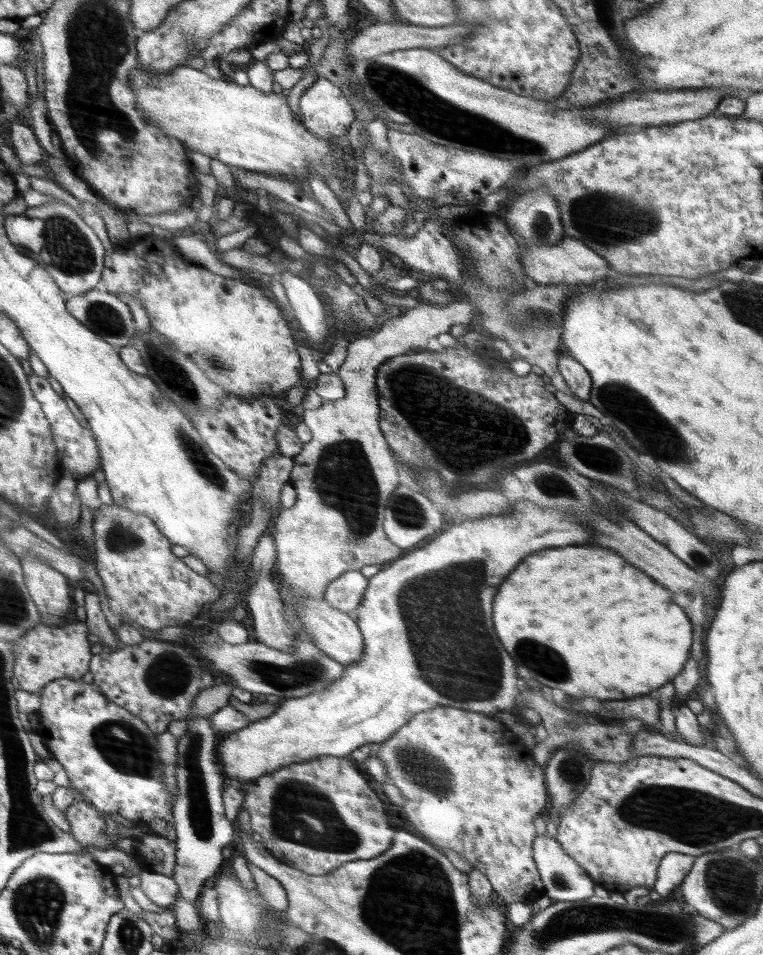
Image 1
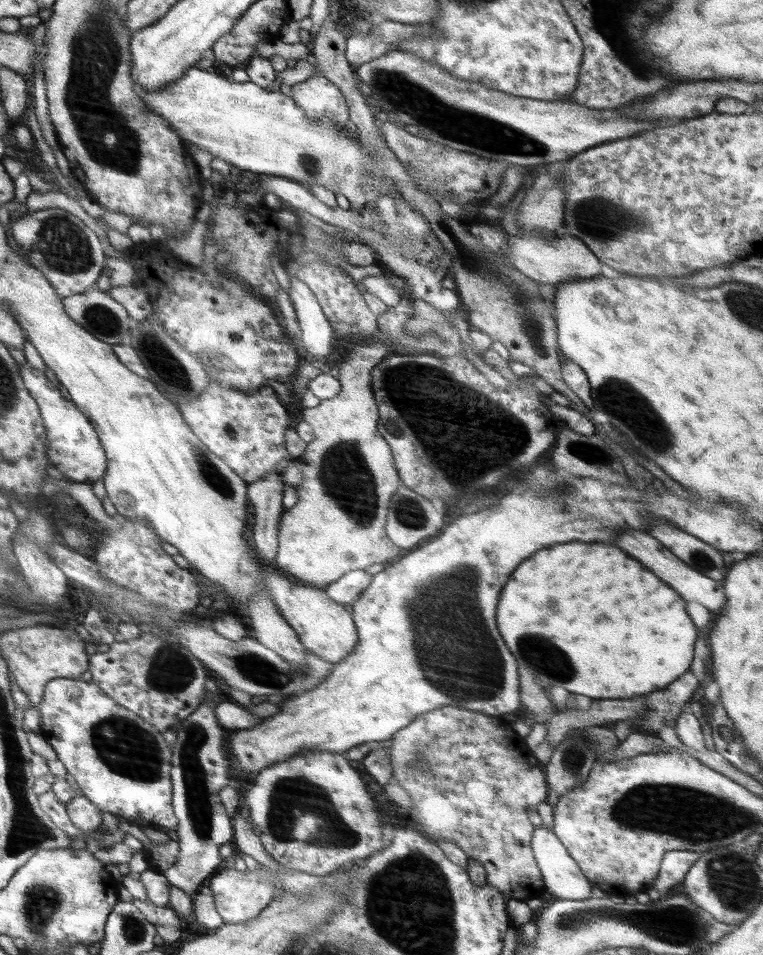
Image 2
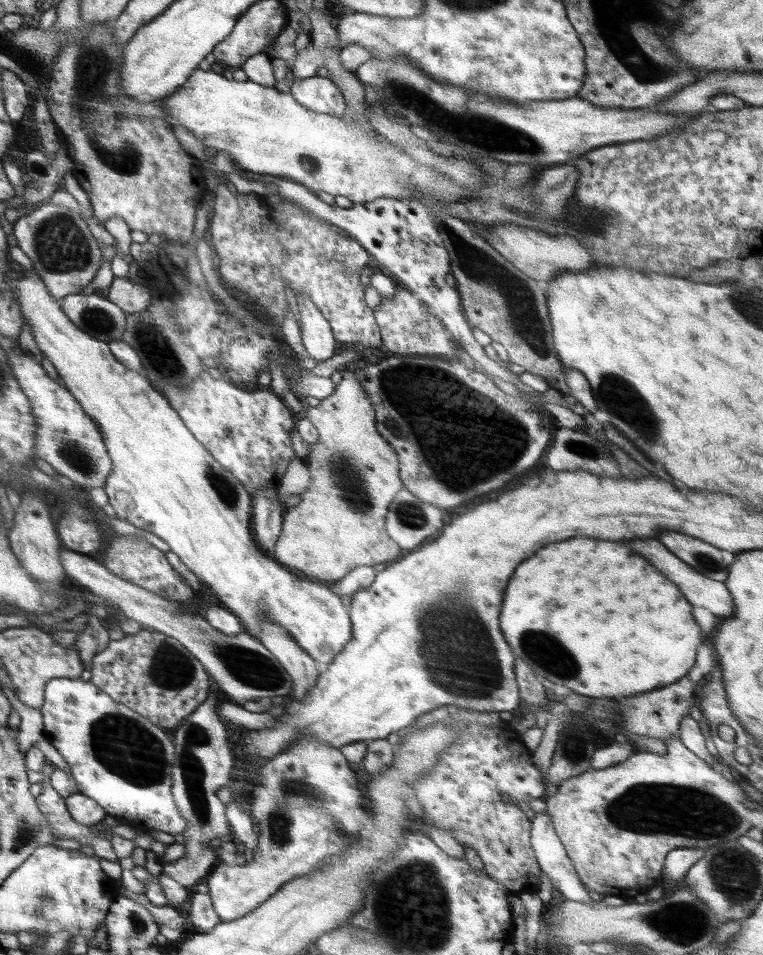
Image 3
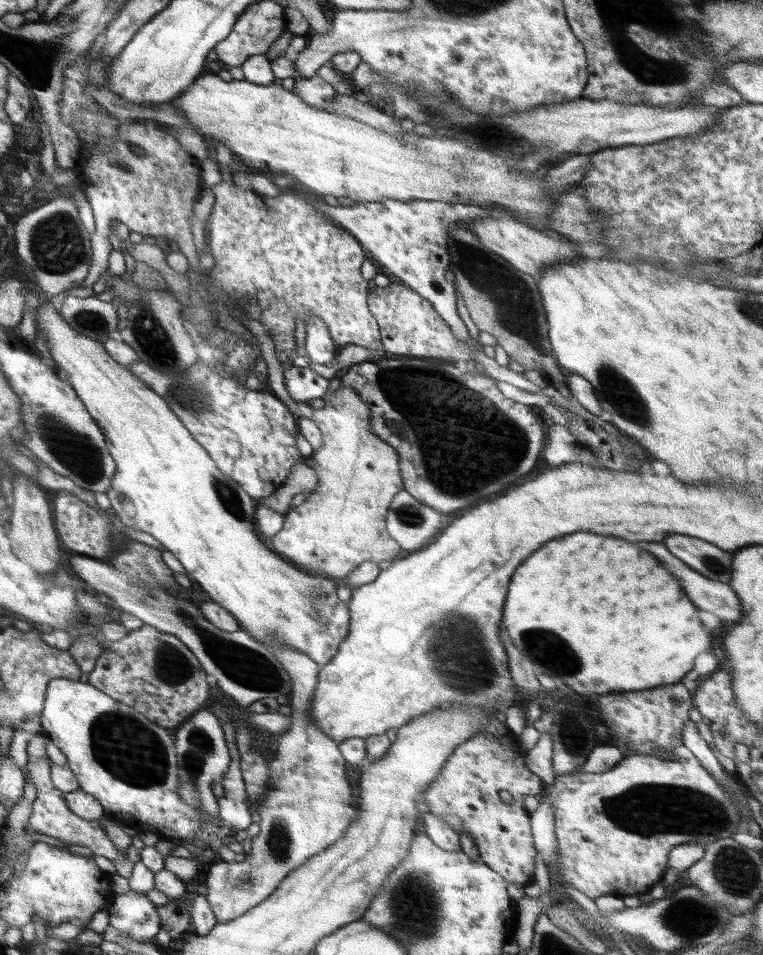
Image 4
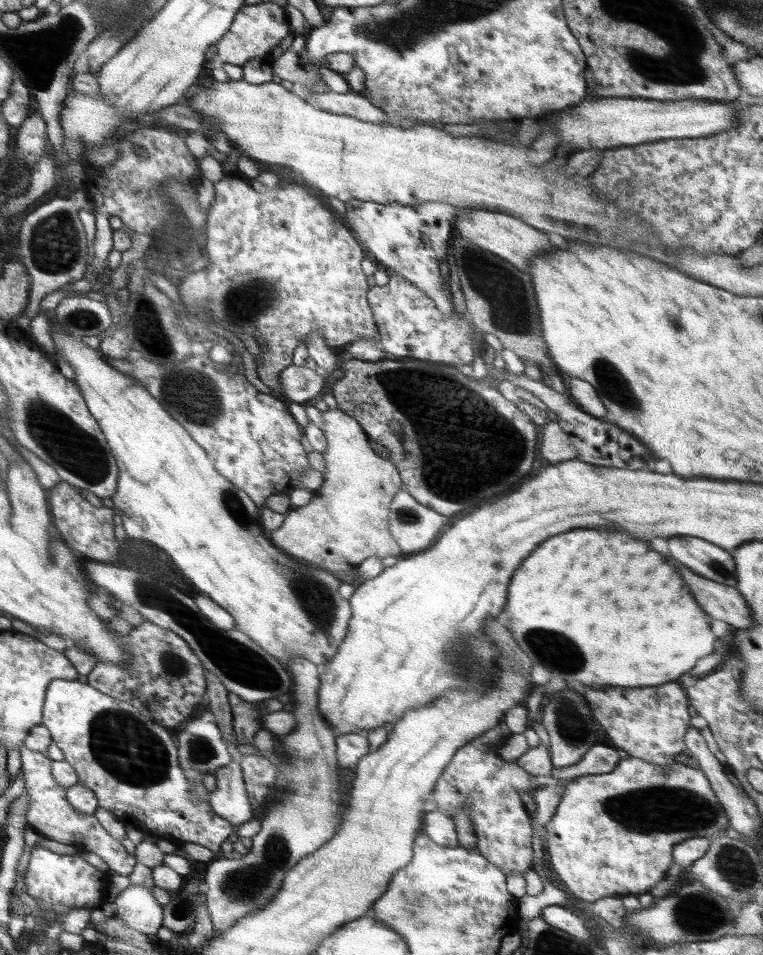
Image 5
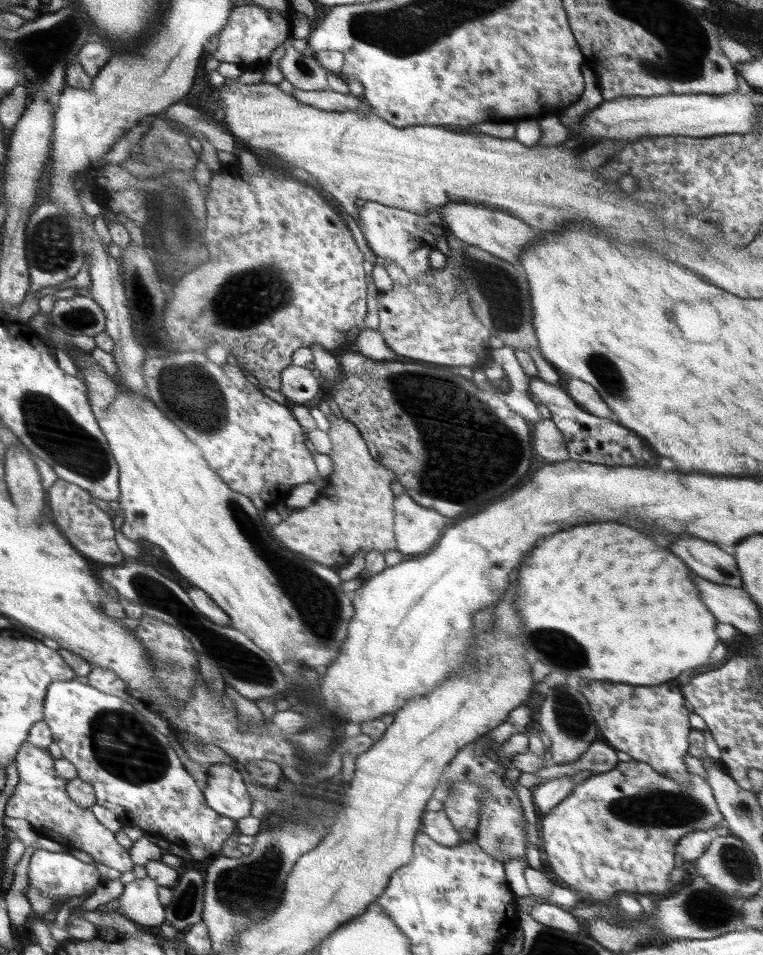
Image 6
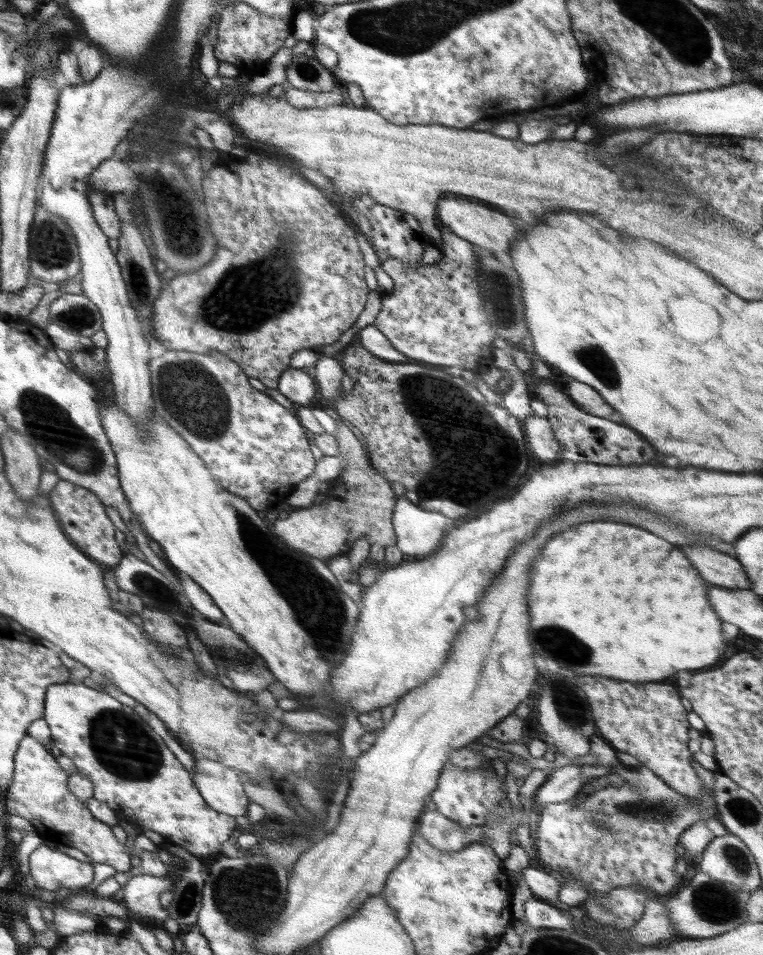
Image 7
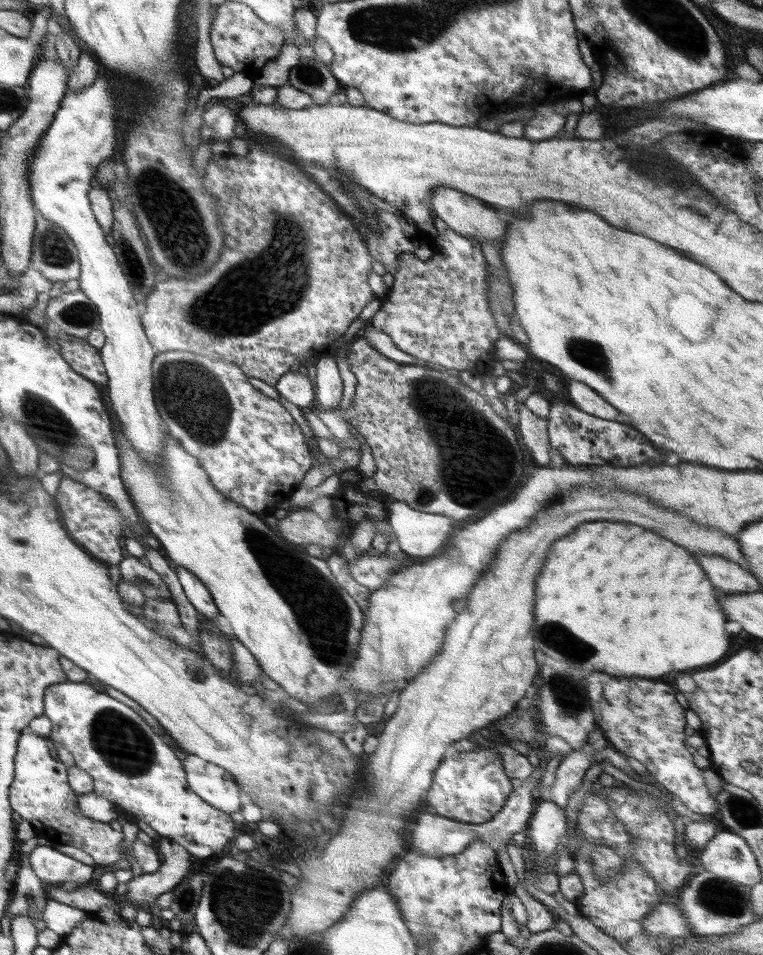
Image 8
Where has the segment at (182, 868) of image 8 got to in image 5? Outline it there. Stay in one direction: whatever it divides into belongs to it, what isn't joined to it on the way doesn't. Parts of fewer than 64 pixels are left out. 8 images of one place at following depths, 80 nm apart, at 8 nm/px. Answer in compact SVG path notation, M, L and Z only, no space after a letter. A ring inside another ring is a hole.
M130 885L120 891L113 903L114 917L132 931L153 939L163 926L163 906L155 899L153 888Z

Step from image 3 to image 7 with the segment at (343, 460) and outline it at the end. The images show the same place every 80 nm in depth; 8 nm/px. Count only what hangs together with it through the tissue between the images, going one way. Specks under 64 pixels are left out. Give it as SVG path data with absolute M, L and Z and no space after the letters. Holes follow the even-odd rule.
M337 422L336 433L333 434L333 437L338 443L338 450L340 450L337 456L344 457L346 461L339 478L336 479L340 482L334 482L334 486L324 492L325 501L322 506L318 506L318 508L304 507L298 512L292 512L288 518L278 519L274 523L274 532L276 532L277 538L282 539L288 546L294 546L294 548L298 548L298 550L302 550L302 552L324 562L328 562L331 558L341 554L348 555L353 544L360 538L367 538L371 545L380 544L384 548L395 545L397 541L392 525L392 514L398 496L393 493L391 484L388 484L384 477L371 466L364 446L346 425Z

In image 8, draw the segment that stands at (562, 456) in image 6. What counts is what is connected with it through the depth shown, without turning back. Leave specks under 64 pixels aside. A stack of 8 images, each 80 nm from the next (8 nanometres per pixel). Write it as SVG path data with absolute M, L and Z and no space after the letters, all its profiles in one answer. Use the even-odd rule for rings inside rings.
M524 403L518 405L519 430L522 440L534 454L538 464L550 462L550 441L547 419L534 415Z

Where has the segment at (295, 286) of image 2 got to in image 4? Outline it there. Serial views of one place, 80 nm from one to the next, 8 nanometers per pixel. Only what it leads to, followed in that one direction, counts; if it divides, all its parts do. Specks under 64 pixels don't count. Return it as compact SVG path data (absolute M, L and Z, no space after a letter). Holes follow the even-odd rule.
M312 315L305 324L305 350L312 363L328 364L336 356L336 345L333 343L326 323Z

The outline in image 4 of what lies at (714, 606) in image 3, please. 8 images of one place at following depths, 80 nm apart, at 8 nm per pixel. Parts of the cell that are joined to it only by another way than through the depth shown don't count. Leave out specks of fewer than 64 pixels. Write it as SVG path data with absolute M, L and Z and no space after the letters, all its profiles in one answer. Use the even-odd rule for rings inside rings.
M644 542L646 552L650 552L652 556L658 558L660 566L664 566L670 574L674 574L678 578L678 582L682 584L686 596L702 610L710 610L712 614L716 614L722 620L730 620L730 622L738 622L743 614L743 608L736 593L732 592L729 584L720 584L707 577L700 576L698 572L694 572L692 568L688 568L684 562L676 560L676 556L672 556L662 544L650 544Z

